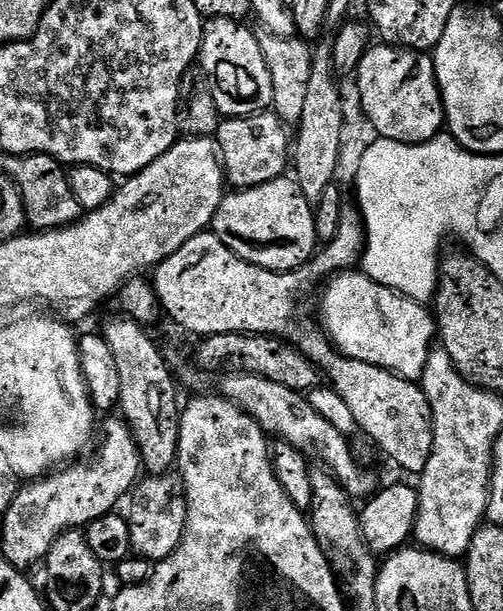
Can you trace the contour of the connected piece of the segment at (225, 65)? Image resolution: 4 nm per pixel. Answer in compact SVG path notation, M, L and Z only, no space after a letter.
M207 20L203 29L203 48L199 51L198 63L203 64L202 75L223 118L256 116L258 112L268 111L273 102L273 78L269 78L269 66L265 66L265 54L261 54L259 36L251 33L247 26L238 20Z

